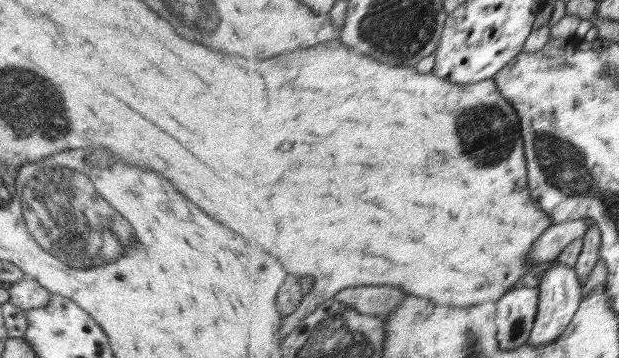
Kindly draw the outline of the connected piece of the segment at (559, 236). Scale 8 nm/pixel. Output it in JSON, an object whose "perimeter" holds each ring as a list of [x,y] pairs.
{"perimeter":[[[587,219],[571,220],[559,225],[555,224],[533,246],[530,259],[528,259],[528,266],[546,266],[558,259],[577,240],[585,240],[585,236],[589,232],[588,225],[590,223]]]}

